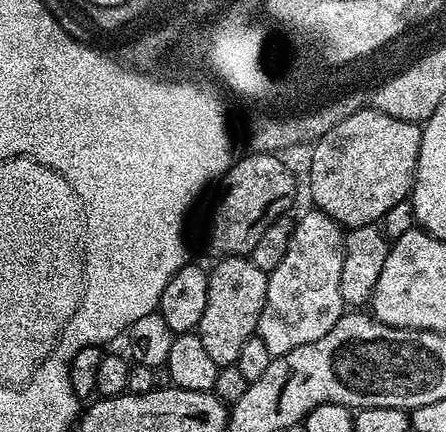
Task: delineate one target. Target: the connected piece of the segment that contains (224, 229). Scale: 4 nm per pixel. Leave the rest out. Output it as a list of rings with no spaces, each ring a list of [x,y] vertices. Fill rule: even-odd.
[[[246,152],[246,157],[241,157],[232,162],[227,174],[229,186],[225,189],[225,194],[221,197],[221,202],[217,205],[217,210],[213,213],[213,226],[209,229],[209,249],[217,253],[218,258],[223,257],[243,257],[252,254],[255,242],[259,235],[275,223],[275,219],[286,216],[293,206],[296,193],[296,179],[291,171],[281,162],[280,156],[276,152]]]

